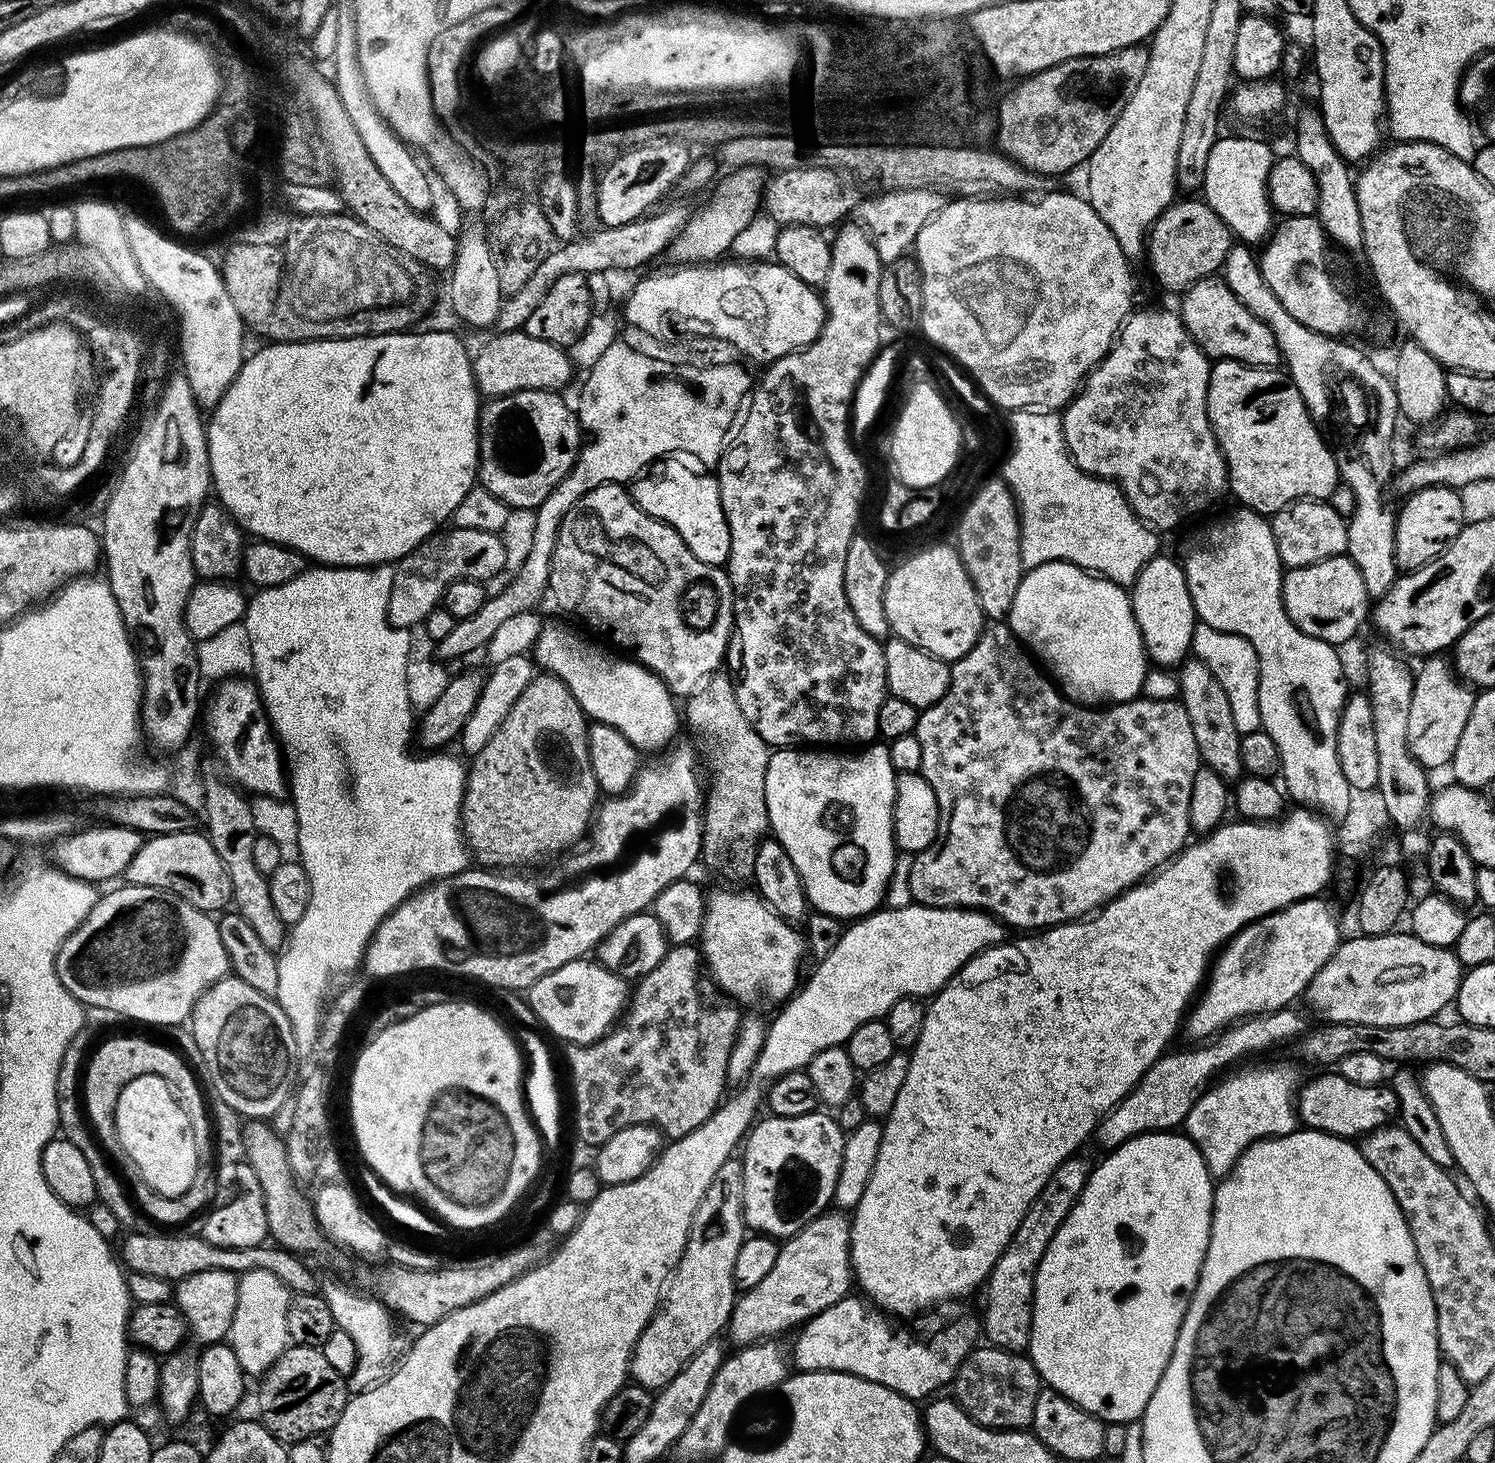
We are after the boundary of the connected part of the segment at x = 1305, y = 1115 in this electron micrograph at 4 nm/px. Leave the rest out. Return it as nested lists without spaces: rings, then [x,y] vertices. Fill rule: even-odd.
[[[1328,1070],[1316,1074],[1313,1080],[1305,1079],[1298,1089],[1298,1120],[1305,1129],[1329,1132],[1332,1136],[1360,1138],[1375,1128],[1385,1127],[1397,1115],[1396,1095],[1391,1087],[1375,1084],[1358,1086],[1342,1078],[1339,1071]]]

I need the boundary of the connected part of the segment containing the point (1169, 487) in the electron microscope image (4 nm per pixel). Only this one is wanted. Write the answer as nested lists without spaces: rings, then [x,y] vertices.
[[[1144,308],[1140,312],[1139,309],[1133,311],[1132,315],[1125,320],[1124,325],[1120,327],[1120,333],[1116,335],[1116,341],[1112,343],[1112,349],[1105,354],[1102,362],[1084,377],[1080,391],[1062,410],[1060,417],[1062,434],[1074,463],[1086,474],[1101,476],[1104,480],[1111,480],[1113,484],[1120,487],[1133,514],[1153,529],[1178,527],[1183,520],[1206,511],[1228,488],[1228,464],[1224,461],[1222,450],[1214,438],[1214,430],[1210,426],[1208,417],[1208,387],[1211,373],[1210,357],[1200,349],[1198,342],[1194,342],[1194,338],[1190,338],[1179,311],[1172,309],[1171,312],[1168,308]]]

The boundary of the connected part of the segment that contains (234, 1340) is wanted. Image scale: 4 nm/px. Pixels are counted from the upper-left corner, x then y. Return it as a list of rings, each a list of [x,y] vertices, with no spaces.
[[[250,1270],[241,1272],[238,1276],[238,1302],[234,1310],[232,1325],[228,1331],[227,1339],[230,1341],[234,1354],[238,1354],[238,1362],[242,1370],[249,1377],[263,1376],[267,1368],[276,1361],[290,1346],[288,1331],[286,1330],[286,1310],[290,1293],[288,1287],[270,1274],[270,1270]]]

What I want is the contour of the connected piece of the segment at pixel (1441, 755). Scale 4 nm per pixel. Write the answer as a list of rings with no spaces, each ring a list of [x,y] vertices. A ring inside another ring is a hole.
[[[1440,654],[1429,656],[1414,672],[1416,685],[1414,698],[1410,698],[1408,745],[1410,754],[1414,754],[1416,761],[1426,770],[1447,769],[1451,765],[1458,738],[1462,738],[1466,718],[1470,718],[1470,710],[1476,701],[1473,689],[1458,679],[1455,667],[1444,659]]]

